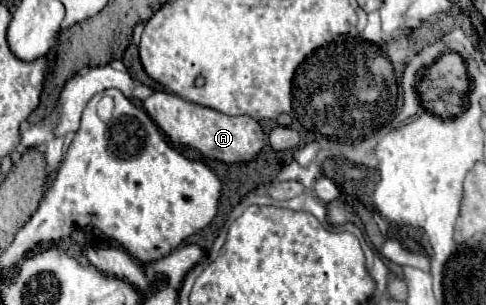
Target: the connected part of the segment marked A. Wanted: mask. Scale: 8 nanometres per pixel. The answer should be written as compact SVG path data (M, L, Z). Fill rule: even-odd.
M153 92L143 102L143 108L173 146L189 146L193 150L199 150L205 158L213 162L223 162L223 164L249 162L265 146L265 134L263 128L257 124L257 120L245 116L217 114L215 110L187 102L177 94Z

